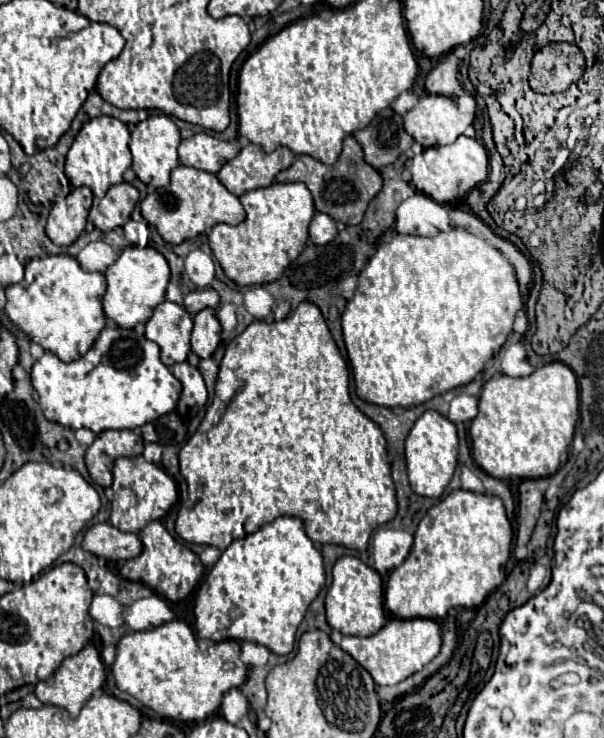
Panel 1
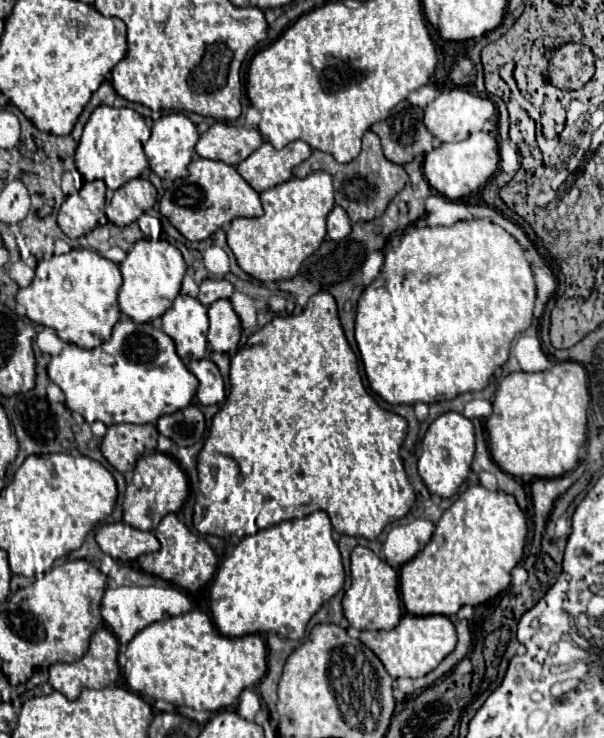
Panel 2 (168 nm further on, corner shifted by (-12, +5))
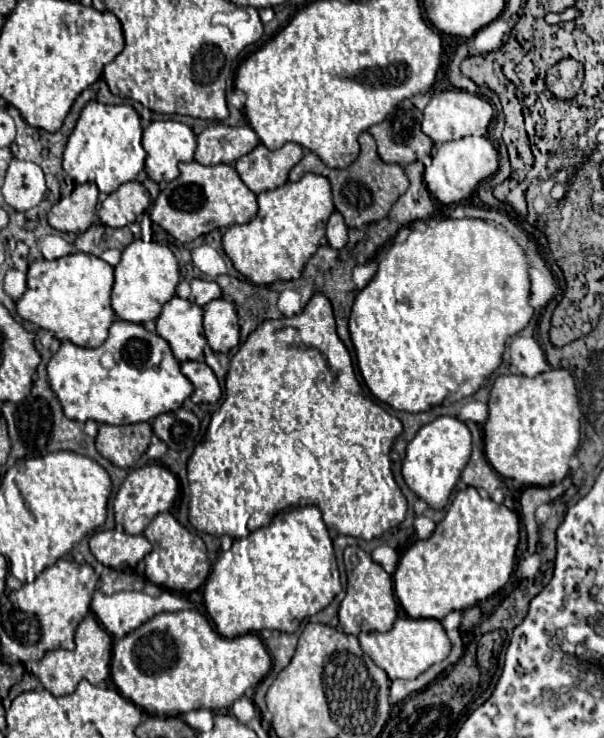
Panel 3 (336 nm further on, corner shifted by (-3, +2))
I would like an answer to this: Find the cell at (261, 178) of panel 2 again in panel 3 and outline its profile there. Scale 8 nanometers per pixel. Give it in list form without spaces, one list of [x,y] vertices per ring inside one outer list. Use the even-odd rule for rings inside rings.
[[[287,142],[279,150],[269,150],[259,144],[253,152],[237,160],[235,170],[251,192],[261,194],[275,190],[287,182],[289,170],[303,158],[303,148],[295,142]]]

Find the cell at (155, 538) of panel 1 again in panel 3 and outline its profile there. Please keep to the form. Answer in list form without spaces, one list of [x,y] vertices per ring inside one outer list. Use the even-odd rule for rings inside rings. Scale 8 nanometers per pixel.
[[[163,512],[157,518],[153,518],[153,522],[147,526],[143,534],[153,544],[153,552],[145,556],[145,576],[153,584],[175,592],[193,592],[205,584],[211,572],[207,548],[203,540],[197,534],[191,534],[185,526],[181,526],[171,512]]]

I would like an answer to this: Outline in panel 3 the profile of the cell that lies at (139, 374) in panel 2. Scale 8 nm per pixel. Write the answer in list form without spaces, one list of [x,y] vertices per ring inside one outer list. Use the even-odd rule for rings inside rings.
[[[115,320],[109,328],[109,338],[99,348],[81,348],[73,342],[63,342],[57,354],[47,364],[49,384],[57,398],[61,400],[61,406],[65,410],[65,416],[71,420],[87,422],[95,420],[99,424],[137,424],[137,422],[149,422],[155,416],[163,412],[173,412],[175,408],[181,408],[183,400],[193,394],[193,384],[189,378],[181,372],[179,362],[175,360],[169,344],[155,332],[145,330],[141,324]],[[113,352],[117,366],[107,370],[101,366],[101,354]]]

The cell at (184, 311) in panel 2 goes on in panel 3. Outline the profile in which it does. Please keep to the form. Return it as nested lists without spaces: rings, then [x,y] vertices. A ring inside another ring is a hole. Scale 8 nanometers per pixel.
[[[173,296],[157,318],[157,334],[169,342],[179,362],[203,358],[207,344],[203,334],[203,308]]]

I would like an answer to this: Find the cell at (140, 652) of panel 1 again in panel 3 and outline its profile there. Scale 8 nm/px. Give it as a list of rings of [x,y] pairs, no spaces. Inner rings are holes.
[[[197,610],[181,612],[159,612],[123,640],[113,644],[113,662],[111,678],[117,684],[119,692],[129,698],[133,704],[153,714],[177,716],[197,708],[221,710],[231,708],[231,704],[245,694],[247,688],[259,684],[271,668],[271,656],[267,654],[265,644],[259,634],[245,634],[237,638],[223,638],[213,630],[209,620]]]

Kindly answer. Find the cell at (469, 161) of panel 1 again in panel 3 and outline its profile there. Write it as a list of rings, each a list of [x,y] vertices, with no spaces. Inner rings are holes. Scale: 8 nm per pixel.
[[[465,136],[443,142],[433,154],[433,164],[425,168],[425,182],[429,192],[443,204],[455,204],[471,196],[478,184],[497,170],[497,150],[485,136]]]

